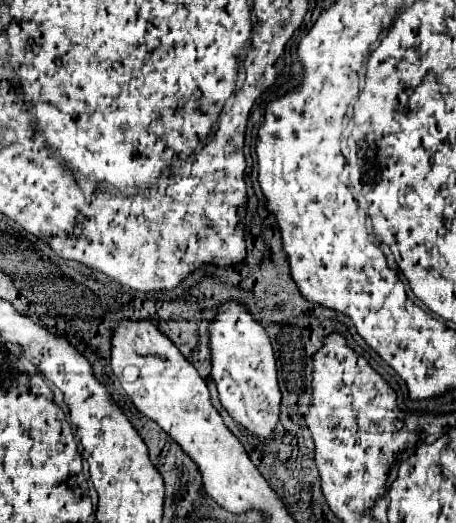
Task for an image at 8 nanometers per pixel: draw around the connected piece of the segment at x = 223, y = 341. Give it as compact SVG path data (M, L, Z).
M227 302L209 324L211 332L211 378L217 384L219 398L229 416L259 440L269 440L279 424L281 390L271 340L259 322L239 302Z

